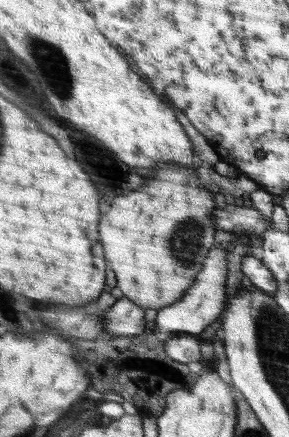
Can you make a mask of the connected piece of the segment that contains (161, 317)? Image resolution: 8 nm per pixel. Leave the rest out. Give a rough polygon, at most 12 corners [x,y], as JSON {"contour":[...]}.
{"contour":[[224,236],[183,298],[158,310],[157,339],[196,337],[226,301]]}

